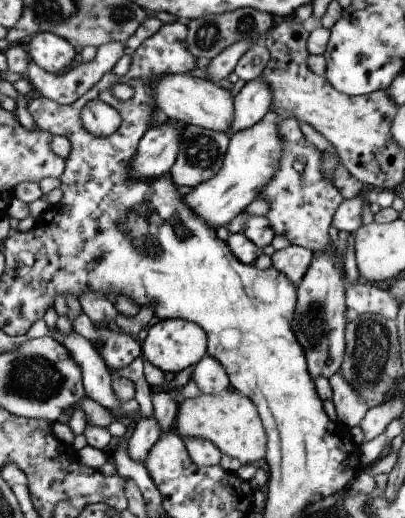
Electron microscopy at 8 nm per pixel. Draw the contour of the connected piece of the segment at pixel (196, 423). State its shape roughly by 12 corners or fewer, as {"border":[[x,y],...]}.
{"border":[[231,388],[181,399],[175,431],[253,464],[267,433]]}

